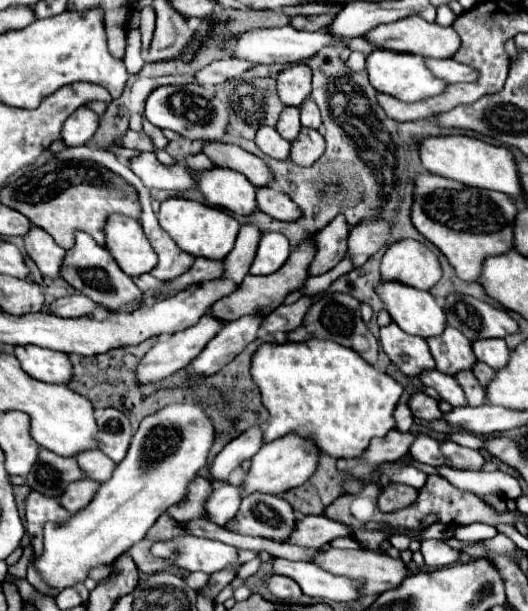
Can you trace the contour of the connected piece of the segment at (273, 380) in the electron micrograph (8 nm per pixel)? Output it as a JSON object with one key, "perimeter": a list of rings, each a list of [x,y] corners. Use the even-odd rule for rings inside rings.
{"perimeter":[[[318,338],[310,342],[264,342],[252,354],[250,374],[262,394],[262,404],[270,412],[268,426],[264,428],[264,442],[296,432],[314,438],[318,448],[334,458],[356,458],[374,436],[386,436],[386,432],[394,428],[392,412],[402,394],[402,386],[392,376],[370,366],[358,352],[338,346],[336,342]]]}

